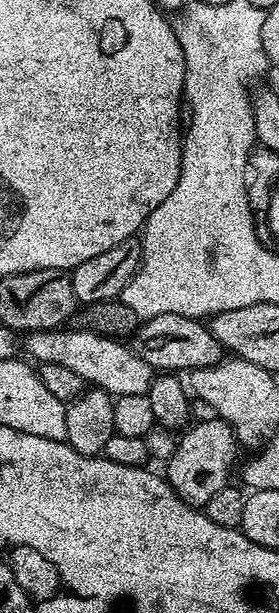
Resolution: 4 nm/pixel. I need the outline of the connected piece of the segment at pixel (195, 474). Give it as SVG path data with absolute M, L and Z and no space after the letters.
M220 417L194 422L181 437L177 439L170 458L164 462L164 477L189 506L205 508L211 496L231 481L230 465L240 451L239 440L233 428Z

